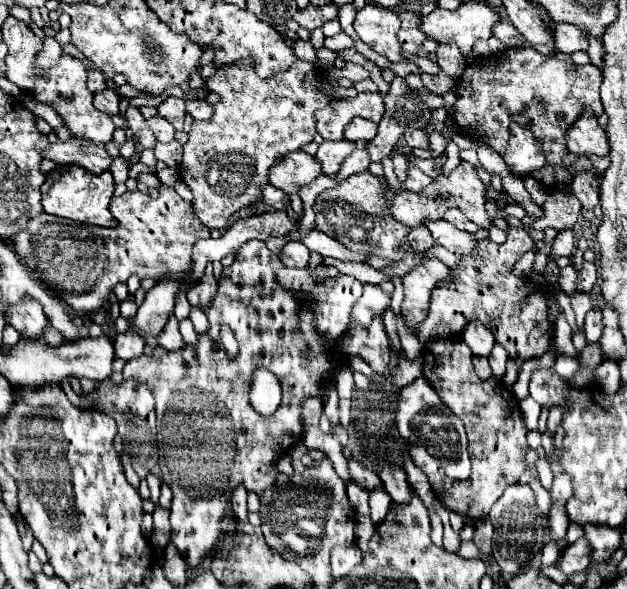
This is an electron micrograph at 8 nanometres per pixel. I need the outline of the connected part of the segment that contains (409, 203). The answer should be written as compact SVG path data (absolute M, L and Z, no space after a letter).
M462 162L460 166L456 166L448 176L440 176L438 180L434 180L430 186L426 186L422 192L410 192L410 190L402 190L402 188L392 188L386 178L382 178L382 194L392 192L392 206L390 212L392 216L414 228L414 226L422 226L428 218L432 220L440 220L444 216L444 212L451 208L459 208L467 218L472 222L476 222L478 226L489 229L494 223L493 218L486 212L484 206L484 184L476 174L476 168L468 162Z

